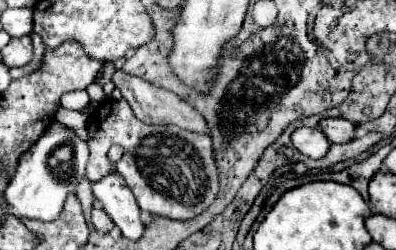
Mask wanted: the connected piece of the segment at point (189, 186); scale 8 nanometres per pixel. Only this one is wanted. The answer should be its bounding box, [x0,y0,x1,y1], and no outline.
[86,99,218,219]

